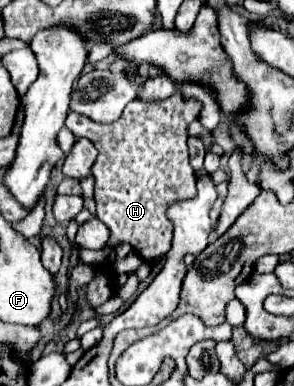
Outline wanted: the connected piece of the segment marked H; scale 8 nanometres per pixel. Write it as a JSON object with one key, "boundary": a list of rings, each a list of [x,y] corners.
{"boundary":[[[174,94],[172,98],[162,100],[158,104],[142,104],[140,100],[134,100],[124,108],[122,116],[114,124],[92,122],[88,116],[76,112],[68,114],[66,128],[72,130],[74,136],[84,136],[92,140],[98,150],[98,158],[92,166],[92,176],[96,180],[94,184],[96,216],[110,228],[110,238],[106,242],[106,248],[116,248],[118,244],[130,244],[144,258],[144,262],[160,260],[170,250],[174,226],[166,216],[166,210],[174,202],[190,200],[196,196],[196,176],[188,162],[186,128],[194,118],[198,118],[198,112],[200,112],[198,102],[182,100],[182,96]]]}

